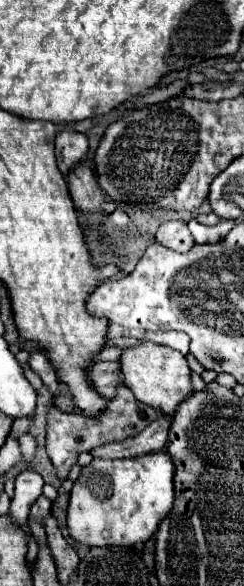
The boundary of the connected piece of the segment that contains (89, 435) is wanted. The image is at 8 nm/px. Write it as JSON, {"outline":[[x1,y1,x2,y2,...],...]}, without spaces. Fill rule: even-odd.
{"outline":[[120,385,118,395,108,403,108,409,100,413,98,419,88,419,82,413,64,413,56,407,50,407,48,411,48,429,46,429,46,451,56,467,58,479,64,481,70,467,76,465,76,459,82,451,90,451,102,443,112,443,120,439,128,439,138,435,142,429,146,429,154,419,162,417,158,411,152,411,148,405,142,405,136,401,136,397,130,393,126,385]]}

